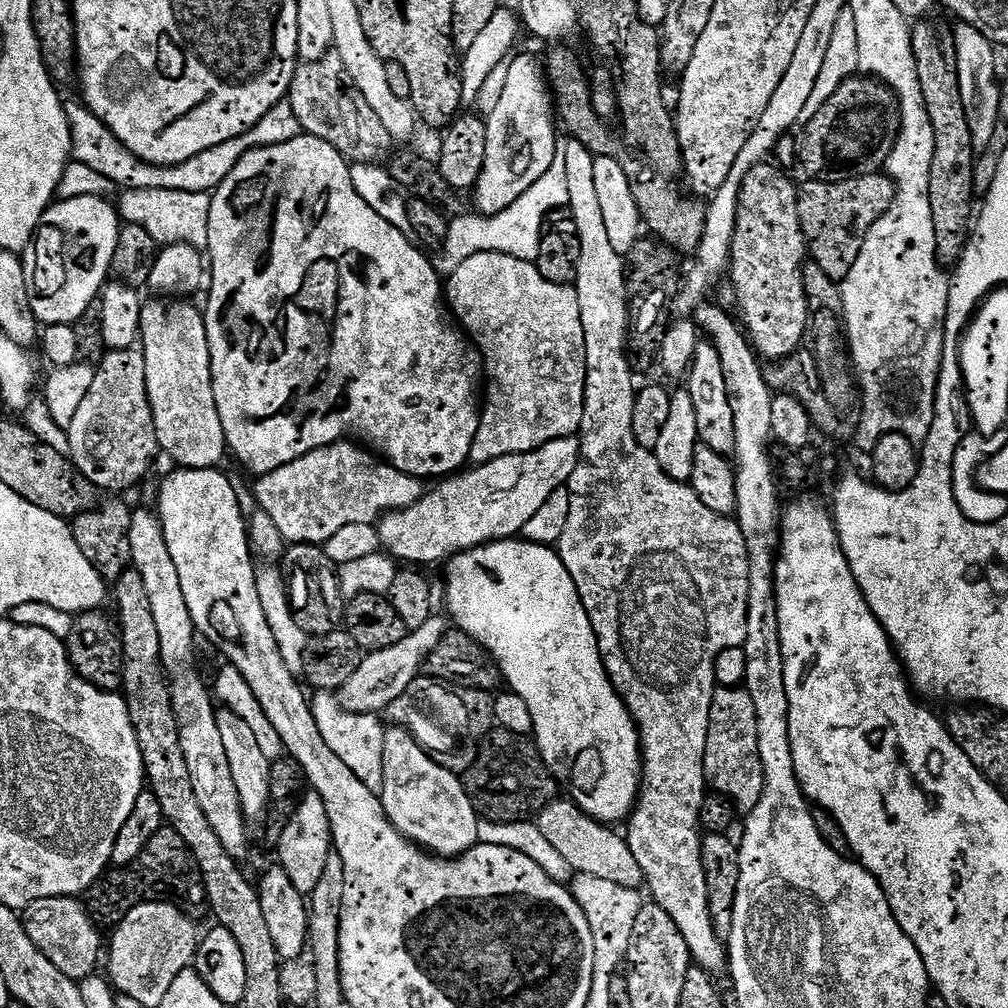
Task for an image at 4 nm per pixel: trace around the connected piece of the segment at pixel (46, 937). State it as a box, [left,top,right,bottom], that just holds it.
[22,896,100,982]

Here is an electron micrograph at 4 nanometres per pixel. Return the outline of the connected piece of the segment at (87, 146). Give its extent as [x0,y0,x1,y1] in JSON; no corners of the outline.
[66,102,302,193]

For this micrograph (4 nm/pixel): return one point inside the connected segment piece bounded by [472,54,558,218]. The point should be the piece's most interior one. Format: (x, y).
(513, 162)

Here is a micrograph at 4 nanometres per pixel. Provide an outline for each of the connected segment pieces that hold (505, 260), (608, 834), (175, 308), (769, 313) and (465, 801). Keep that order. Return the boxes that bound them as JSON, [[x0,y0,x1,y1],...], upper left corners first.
[[446,253,587,464],[538,802,645,888],[139,301,227,468],[728,162,810,362],[381,727,480,858]]

